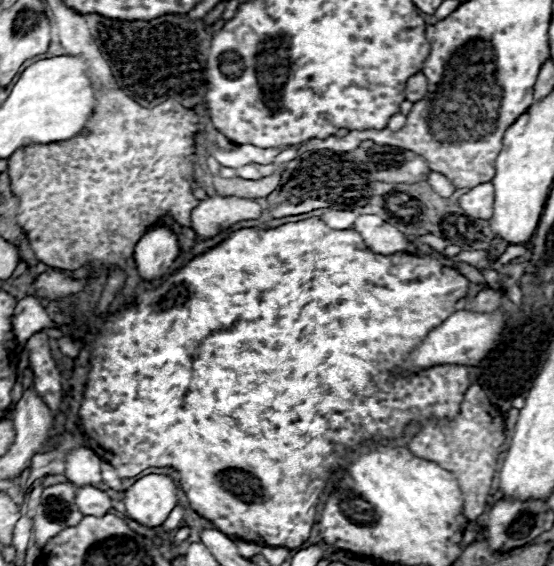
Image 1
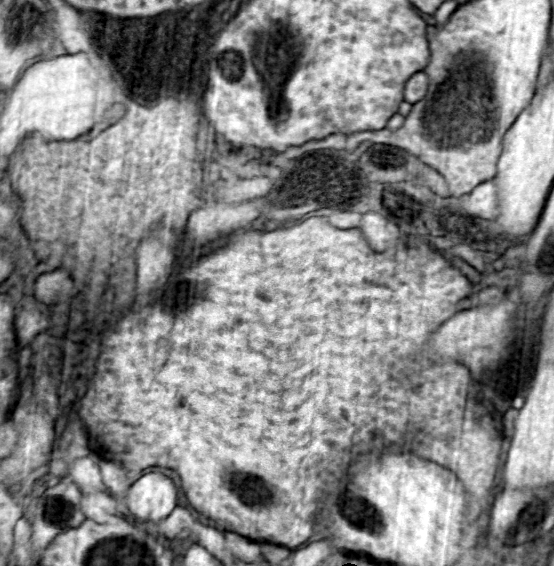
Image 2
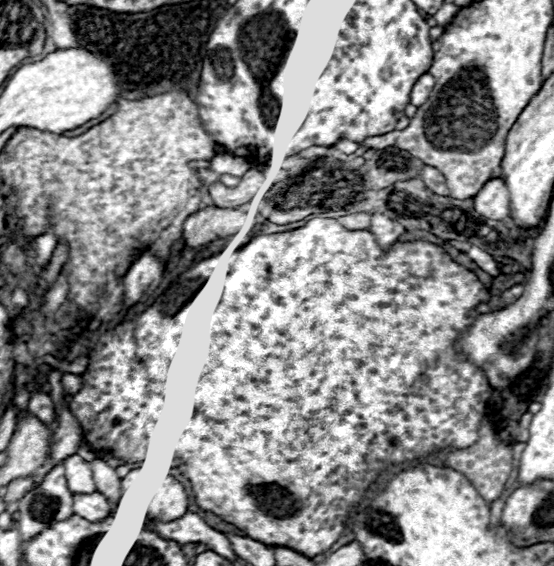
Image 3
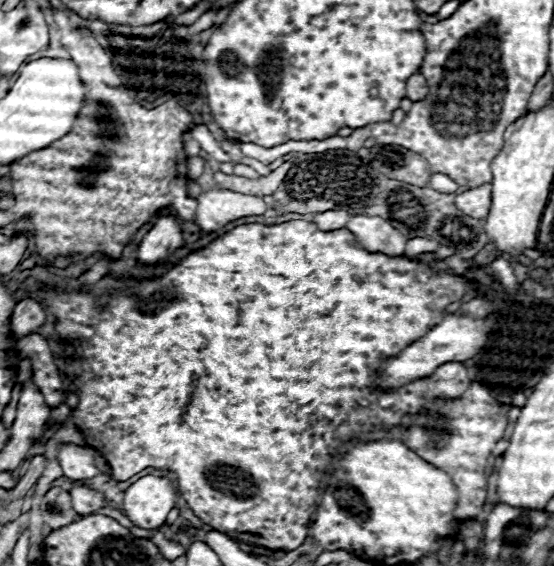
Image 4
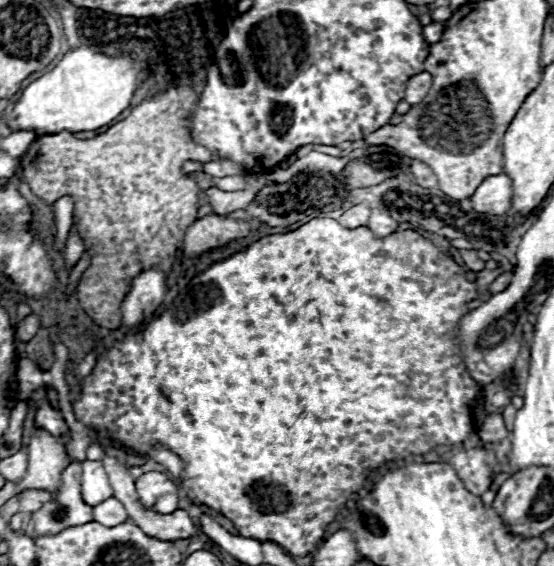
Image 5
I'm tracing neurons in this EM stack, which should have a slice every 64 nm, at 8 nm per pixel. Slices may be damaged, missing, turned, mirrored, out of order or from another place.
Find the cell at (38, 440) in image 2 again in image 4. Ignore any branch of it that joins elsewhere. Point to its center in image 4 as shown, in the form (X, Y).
(33, 414)

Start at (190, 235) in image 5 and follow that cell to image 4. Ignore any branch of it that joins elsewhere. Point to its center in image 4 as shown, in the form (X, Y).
(217, 208)

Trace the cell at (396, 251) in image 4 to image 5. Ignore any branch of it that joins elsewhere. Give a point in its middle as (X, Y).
(382, 224)

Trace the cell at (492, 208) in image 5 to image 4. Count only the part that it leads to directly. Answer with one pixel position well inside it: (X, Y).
(477, 203)

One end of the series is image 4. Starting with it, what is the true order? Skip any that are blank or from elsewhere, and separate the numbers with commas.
4, 1, 2, 3, 5

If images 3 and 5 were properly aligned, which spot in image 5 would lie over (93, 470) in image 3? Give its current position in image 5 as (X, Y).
(105, 475)

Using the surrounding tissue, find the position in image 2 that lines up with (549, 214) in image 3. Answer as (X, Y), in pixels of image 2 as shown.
(543, 212)

